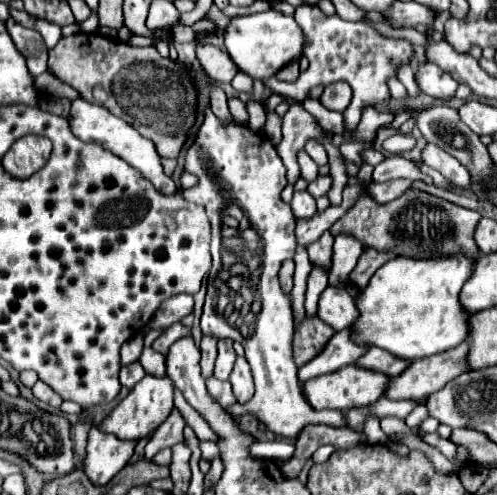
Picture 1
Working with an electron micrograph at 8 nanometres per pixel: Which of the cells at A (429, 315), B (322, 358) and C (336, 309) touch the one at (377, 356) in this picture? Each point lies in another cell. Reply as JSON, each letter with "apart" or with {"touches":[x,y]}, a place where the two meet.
{"A":{"touches":[390,353]},"B":{"touches":[359,357]},"C":"apart"}

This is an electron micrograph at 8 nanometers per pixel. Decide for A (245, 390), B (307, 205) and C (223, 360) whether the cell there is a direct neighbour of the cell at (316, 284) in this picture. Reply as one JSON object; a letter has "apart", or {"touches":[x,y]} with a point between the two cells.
{"A":"apart","B":"apart","C":"apart"}

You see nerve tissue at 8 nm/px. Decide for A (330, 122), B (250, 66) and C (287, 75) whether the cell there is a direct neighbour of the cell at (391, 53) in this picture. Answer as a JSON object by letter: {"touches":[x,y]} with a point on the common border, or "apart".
{"A":{"touches":[343,121]},"B":{"touches":[302,31]},"C":{"touches":[287,81]}}

